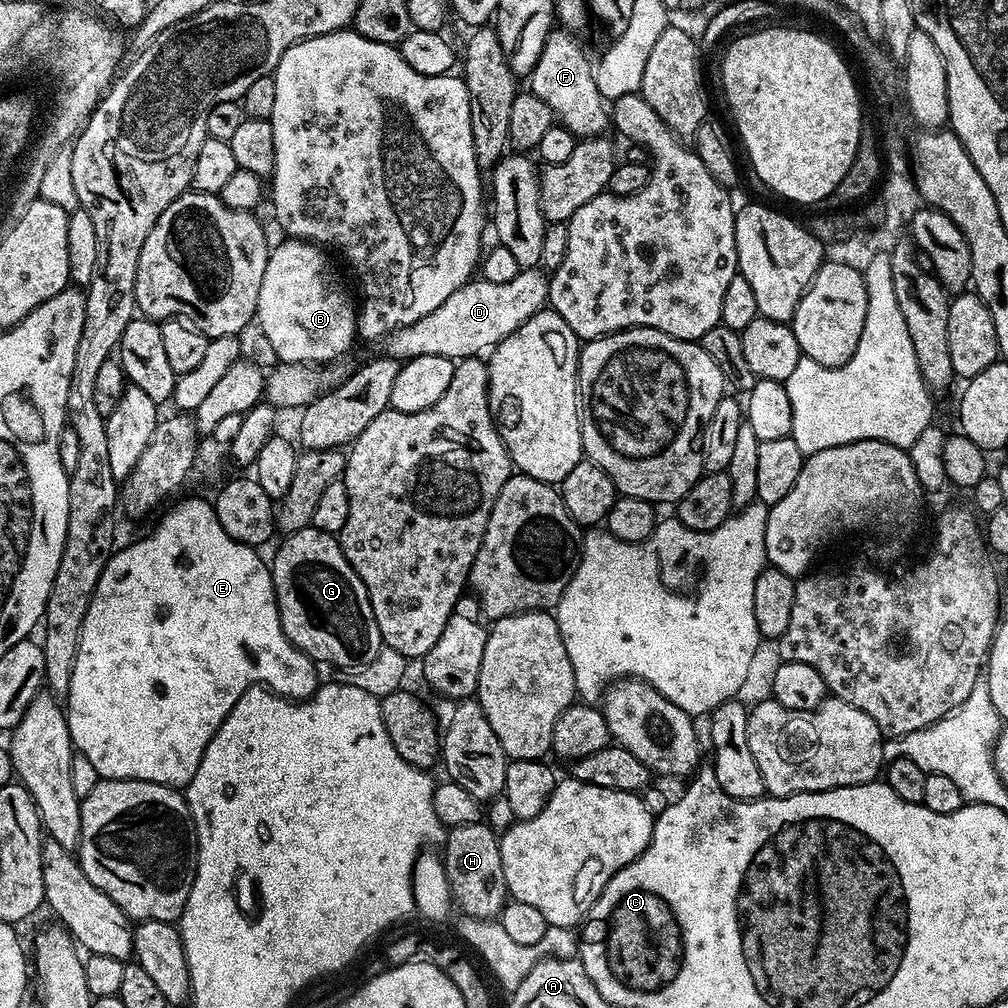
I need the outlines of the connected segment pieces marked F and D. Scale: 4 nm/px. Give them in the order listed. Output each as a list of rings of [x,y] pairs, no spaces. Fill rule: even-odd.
[[[553,27],[532,71],[530,91],[542,98],[550,106],[553,117],[578,138],[603,136],[610,128],[610,112],[596,85],[593,61],[588,61],[583,46],[576,40],[579,39],[568,29]]]
[[[522,270],[510,282],[490,282],[473,278],[463,284],[438,310],[430,310],[426,318],[418,318],[410,326],[394,330],[382,341],[382,350],[393,360],[405,361],[415,357],[449,357],[454,362],[481,355],[482,350],[491,350],[526,318],[545,311],[548,304],[549,277],[540,270]]]

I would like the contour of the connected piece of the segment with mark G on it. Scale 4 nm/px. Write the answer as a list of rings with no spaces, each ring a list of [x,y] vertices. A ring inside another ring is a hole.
[[[311,526],[289,532],[283,539],[270,567],[288,641],[321,665],[333,664],[336,670],[357,670],[374,661],[382,647],[378,622],[374,622],[366,586],[344,557],[339,539]]]

